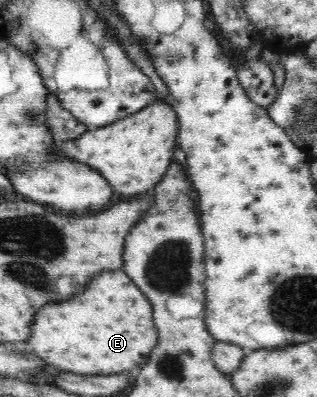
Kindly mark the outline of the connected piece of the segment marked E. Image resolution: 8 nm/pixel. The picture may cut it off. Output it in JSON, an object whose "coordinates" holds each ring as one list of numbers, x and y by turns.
{"coordinates":[[123,270,103,272,87,282,85,290,71,300,45,304,31,324,31,338,27,344,33,346,33,352,45,362,75,374,119,374,125,370,133,370,141,366,145,356,157,342,157,330,153,326,153,308,149,300,145,300,143,292,125,276]]}

